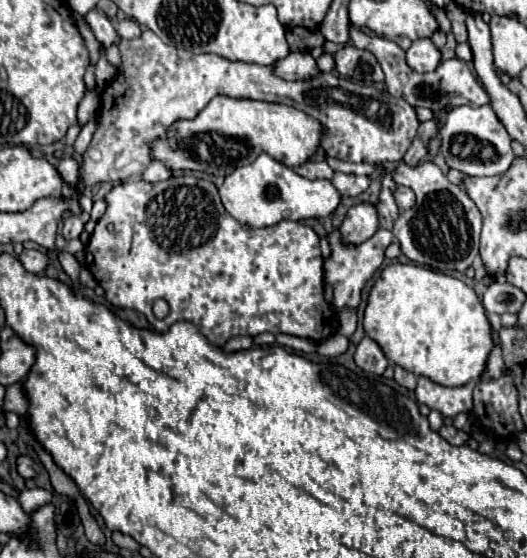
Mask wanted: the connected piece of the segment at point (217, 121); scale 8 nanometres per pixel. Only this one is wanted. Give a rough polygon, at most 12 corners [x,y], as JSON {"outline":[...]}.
{"outline":[[216,95],[150,157],[226,177],[260,153],[294,169],[322,125],[280,103]]}

